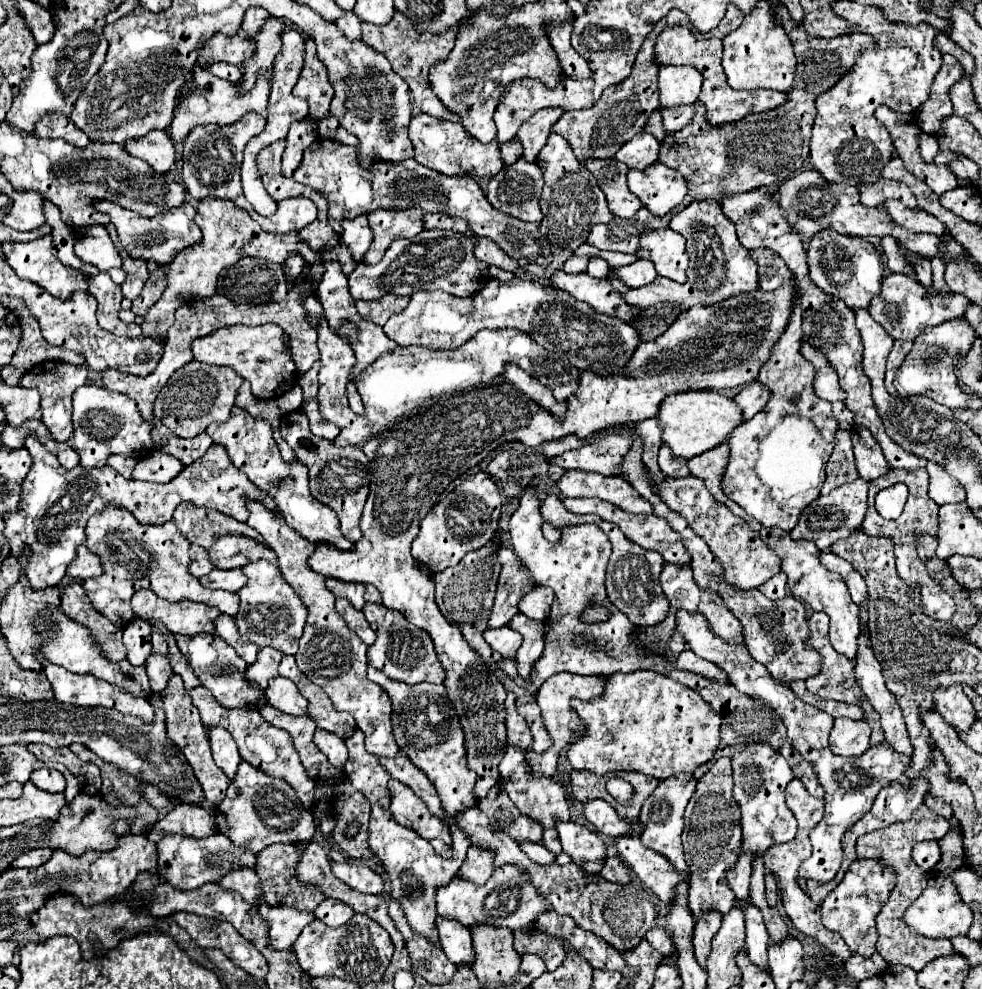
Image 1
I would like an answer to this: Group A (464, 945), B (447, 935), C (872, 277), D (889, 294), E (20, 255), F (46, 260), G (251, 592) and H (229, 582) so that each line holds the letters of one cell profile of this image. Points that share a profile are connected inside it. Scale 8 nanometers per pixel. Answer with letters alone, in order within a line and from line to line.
A B
C
D
E F
G
H

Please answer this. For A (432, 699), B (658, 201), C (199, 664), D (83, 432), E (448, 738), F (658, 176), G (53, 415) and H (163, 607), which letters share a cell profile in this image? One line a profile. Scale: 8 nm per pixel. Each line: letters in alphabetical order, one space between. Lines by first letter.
A E
B F
C
D
G
H

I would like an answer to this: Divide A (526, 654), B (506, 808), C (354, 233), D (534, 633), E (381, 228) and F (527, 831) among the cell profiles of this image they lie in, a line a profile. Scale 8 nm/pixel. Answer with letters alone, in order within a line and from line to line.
A D
B F
C
E

